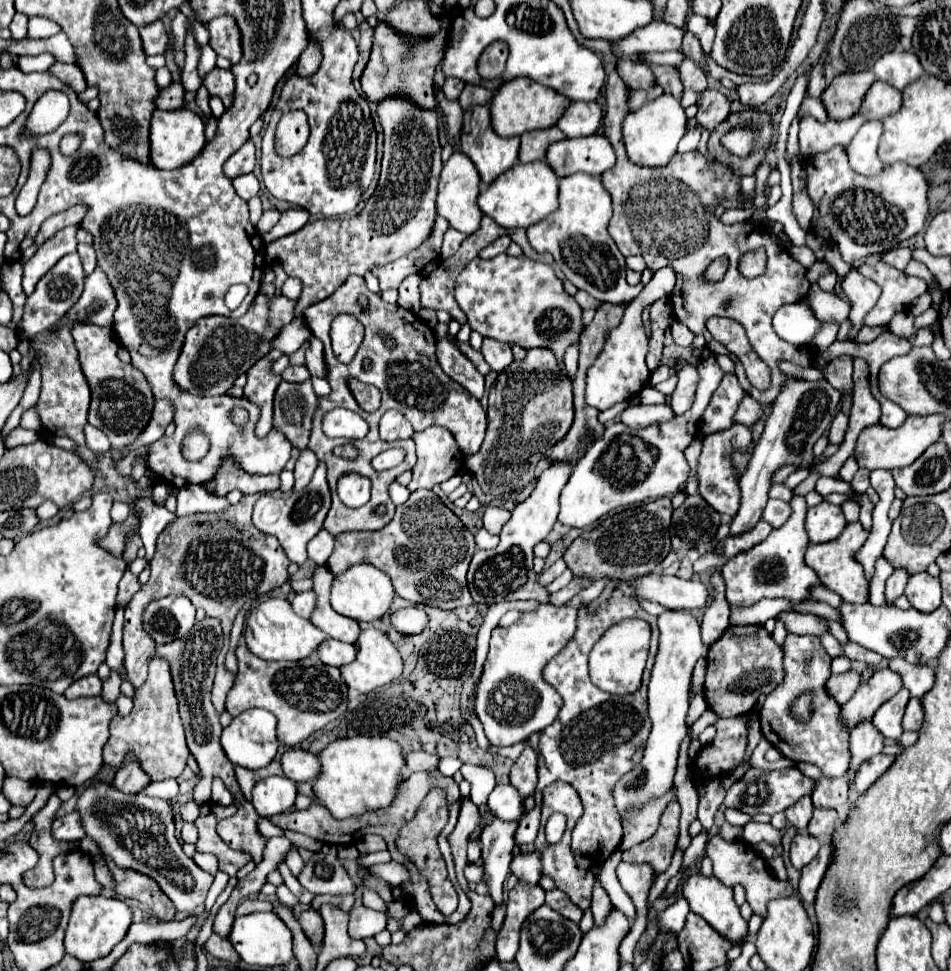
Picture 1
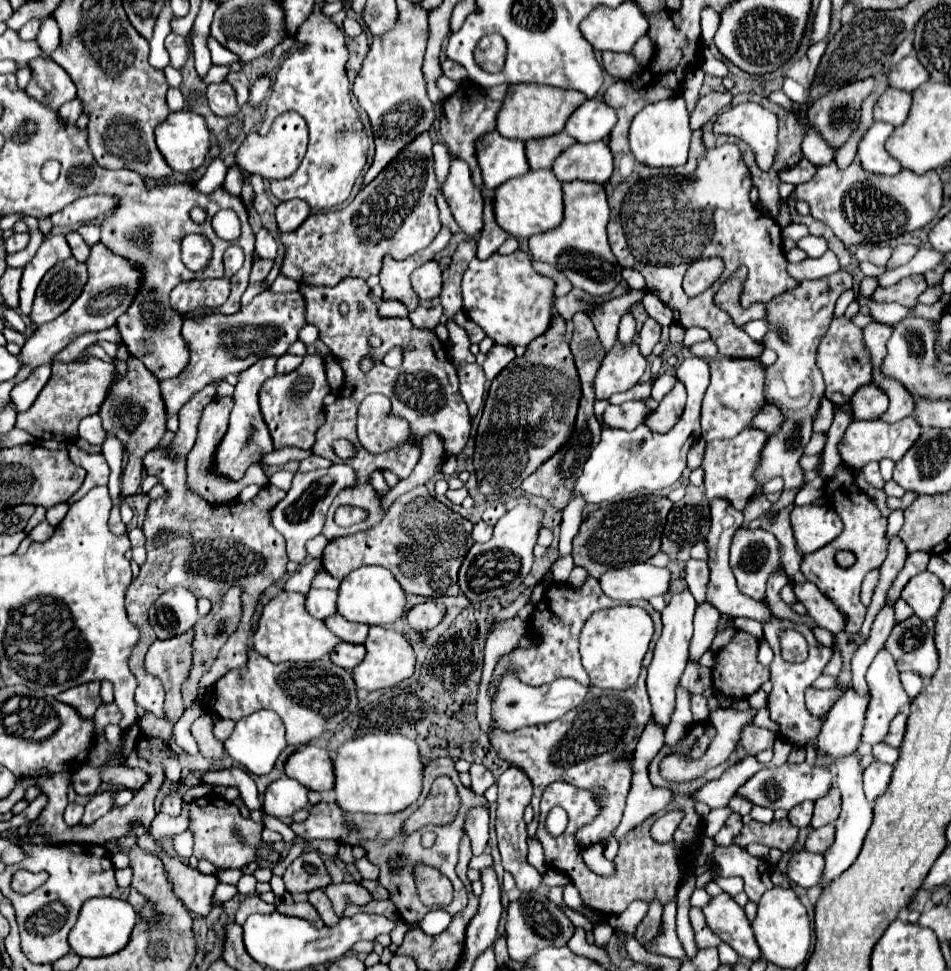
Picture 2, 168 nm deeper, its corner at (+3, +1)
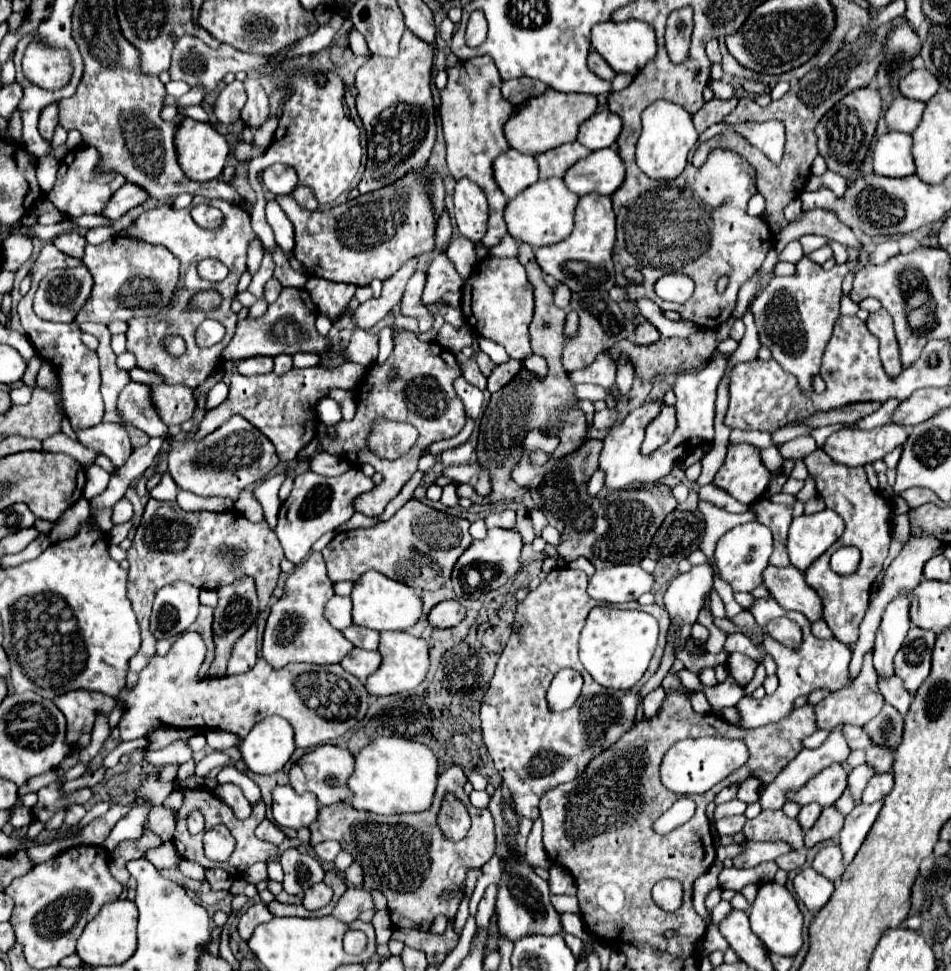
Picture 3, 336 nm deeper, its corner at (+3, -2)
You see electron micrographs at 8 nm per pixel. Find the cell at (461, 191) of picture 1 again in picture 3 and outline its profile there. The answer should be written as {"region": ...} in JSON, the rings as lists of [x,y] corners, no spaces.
{"region":[[[458,179],[454,189],[454,219],[462,237],[478,243],[486,233],[488,203],[486,195],[470,179]]]}

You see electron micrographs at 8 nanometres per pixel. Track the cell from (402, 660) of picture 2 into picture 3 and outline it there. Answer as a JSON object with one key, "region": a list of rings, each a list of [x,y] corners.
{"region":[[[382,631],[380,633],[380,647],[378,653],[382,655],[380,667],[366,679],[364,687],[370,695],[394,695],[402,691],[416,689],[428,671],[428,643],[420,637],[400,633],[400,631]]]}

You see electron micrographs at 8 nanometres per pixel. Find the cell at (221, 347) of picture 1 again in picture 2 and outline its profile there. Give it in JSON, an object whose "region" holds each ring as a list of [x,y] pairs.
{"region":[[[266,290],[232,316],[216,312],[202,318],[186,318],[182,336],[190,344],[190,364],[180,376],[160,382],[168,416],[176,414],[192,394],[196,394],[210,382],[226,378],[228,374],[240,374],[260,358],[286,354],[288,348],[298,340],[300,330],[306,326],[304,308],[306,304],[300,292],[274,294]]]}

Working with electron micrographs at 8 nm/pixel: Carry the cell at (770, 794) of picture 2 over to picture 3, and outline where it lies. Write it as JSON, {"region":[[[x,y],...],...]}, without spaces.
{"region":[[[834,763],[832,767],[826,767],[824,771],[808,779],[798,791],[788,791],[786,799],[798,805],[818,803],[822,807],[828,807],[838,801],[844,789],[846,789],[846,771],[842,769],[842,765]]]}

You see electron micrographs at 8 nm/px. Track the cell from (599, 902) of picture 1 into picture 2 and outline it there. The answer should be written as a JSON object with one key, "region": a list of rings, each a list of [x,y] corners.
{"region":[[[604,922],[604,924],[596,926],[596,928],[594,928],[594,944],[596,944],[598,948],[604,948],[604,946],[610,942],[612,934],[614,934],[614,930],[612,930],[610,924]]]}

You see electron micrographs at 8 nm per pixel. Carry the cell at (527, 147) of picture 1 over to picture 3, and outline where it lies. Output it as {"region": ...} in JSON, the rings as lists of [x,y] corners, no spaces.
{"region":[[[578,141],[572,143],[564,143],[556,149],[544,151],[536,155],[538,167],[540,167],[540,179],[548,179],[548,177],[562,177],[564,171],[568,167],[572,167],[572,163],[576,163],[578,159],[582,159],[584,155],[588,155],[590,151],[580,145]]]}

